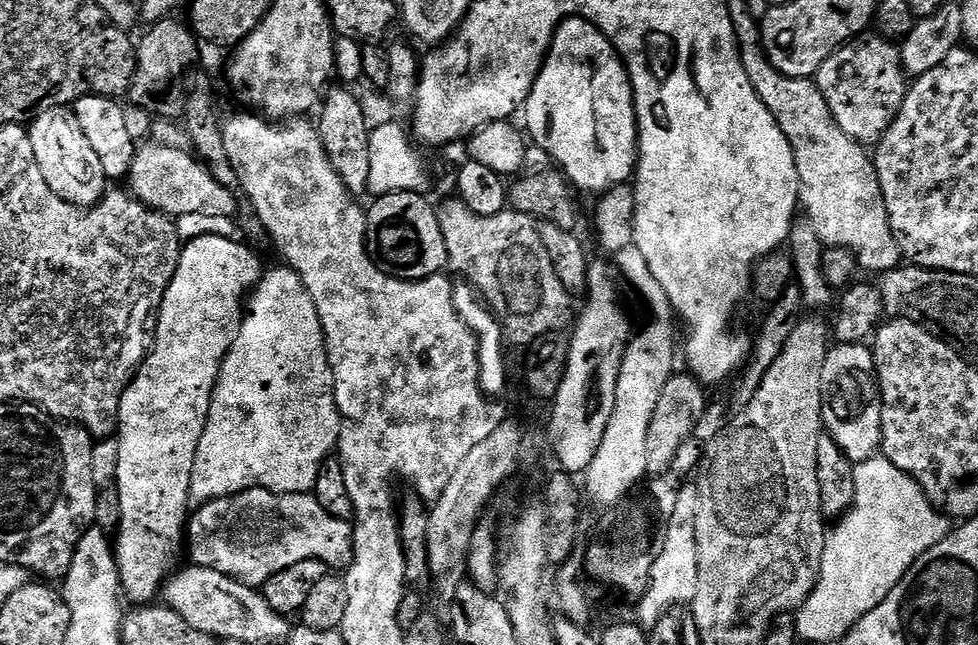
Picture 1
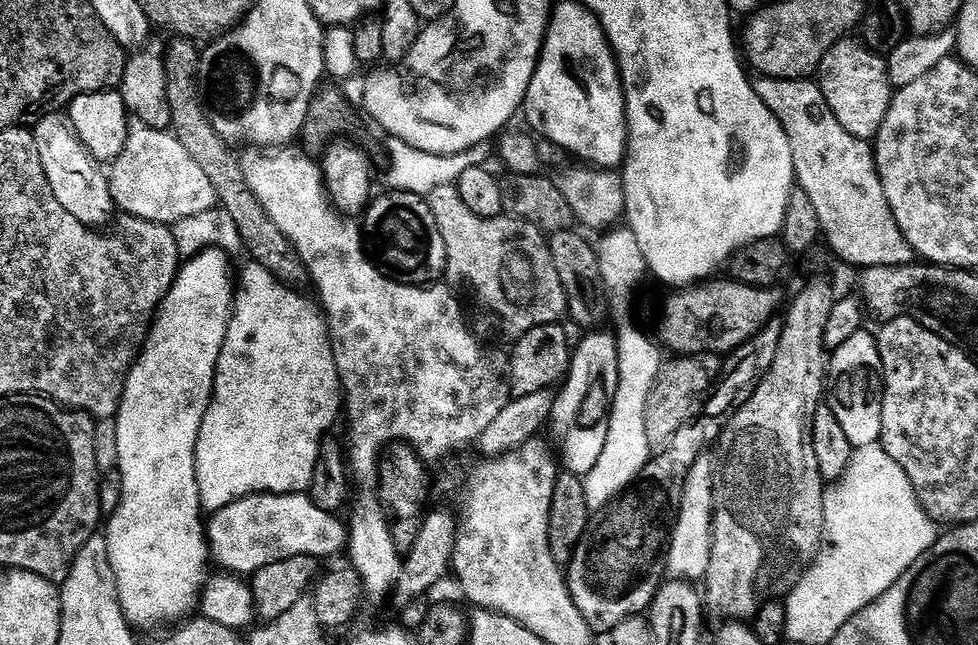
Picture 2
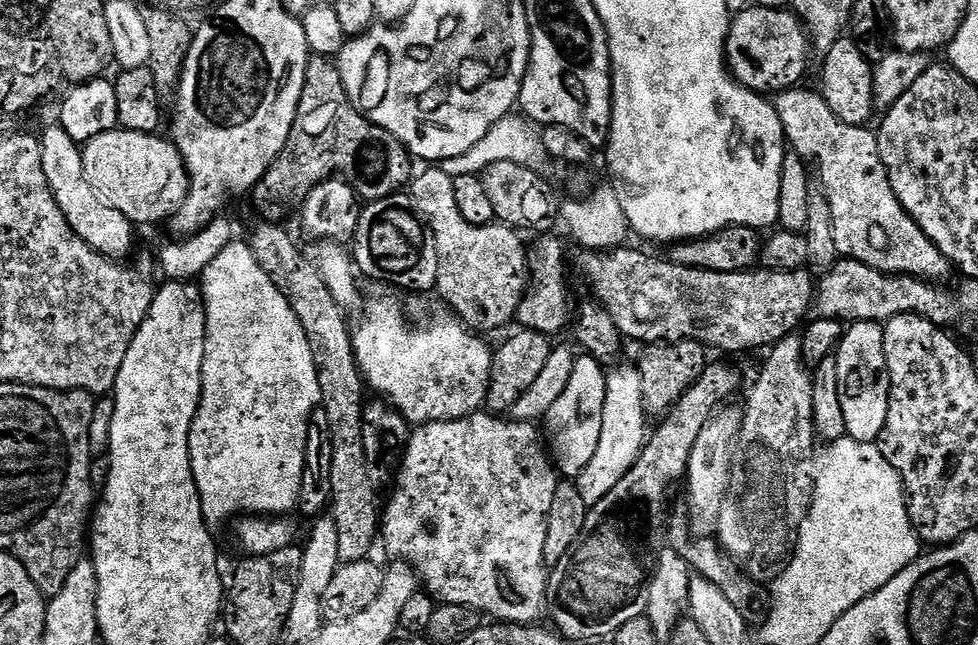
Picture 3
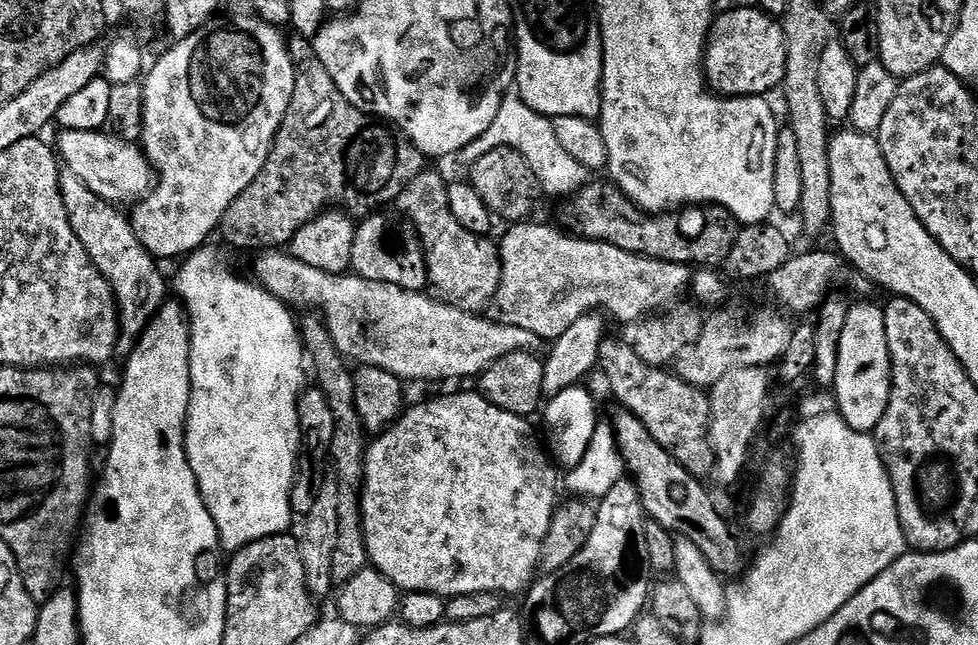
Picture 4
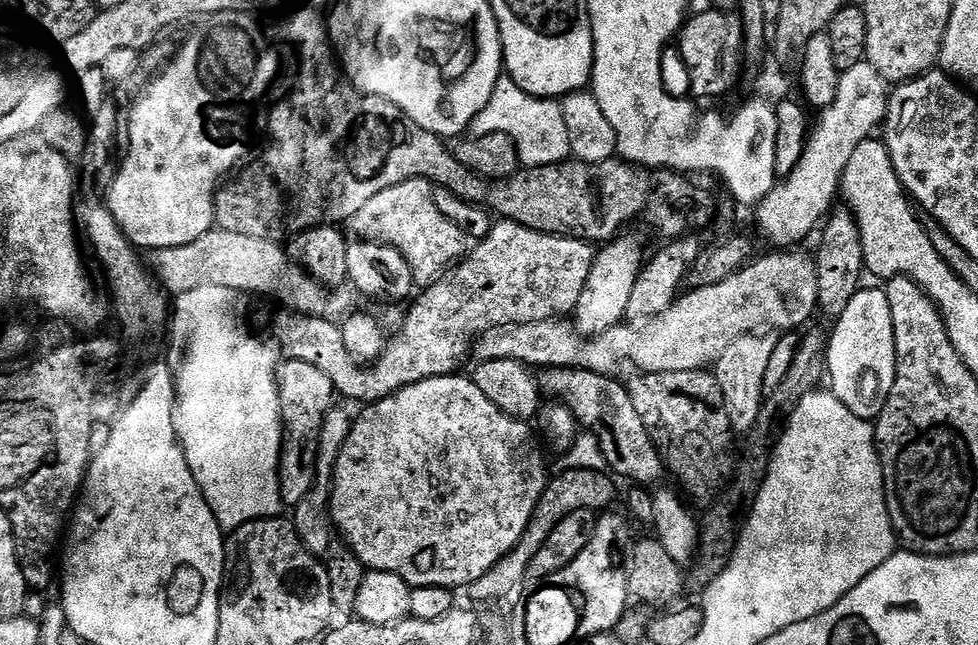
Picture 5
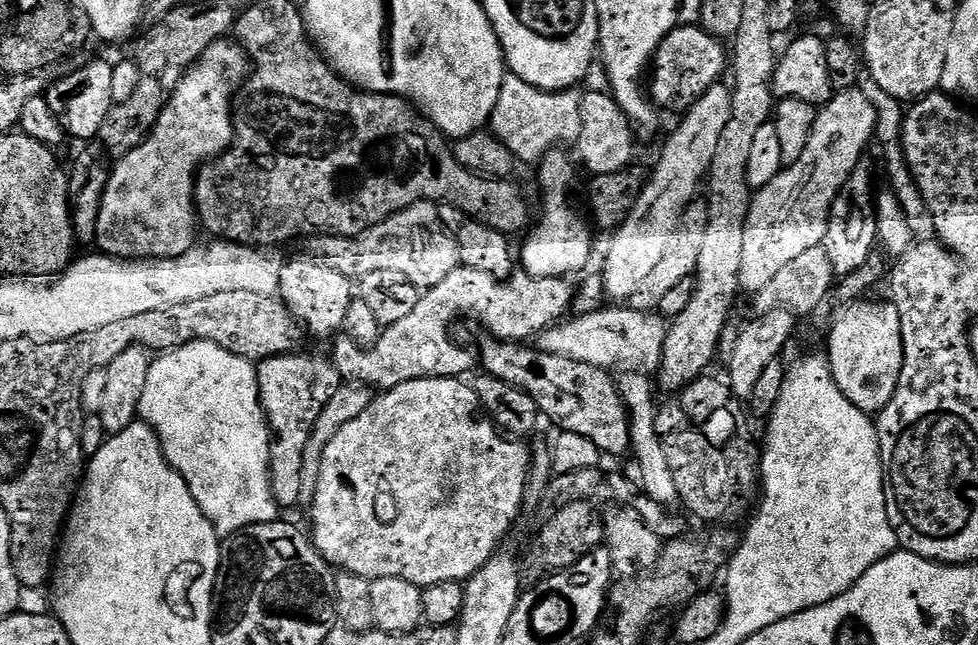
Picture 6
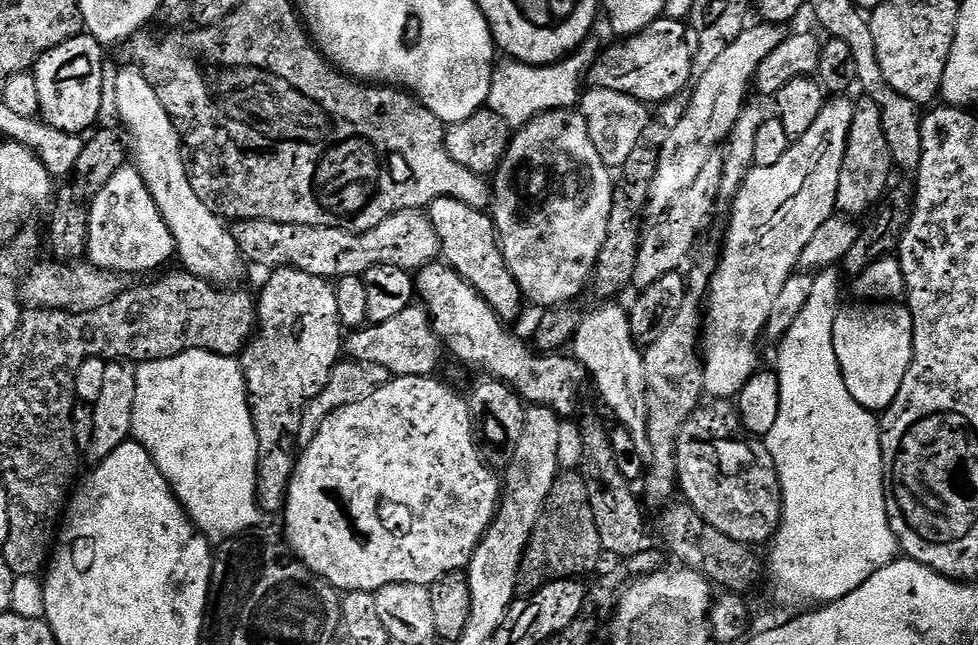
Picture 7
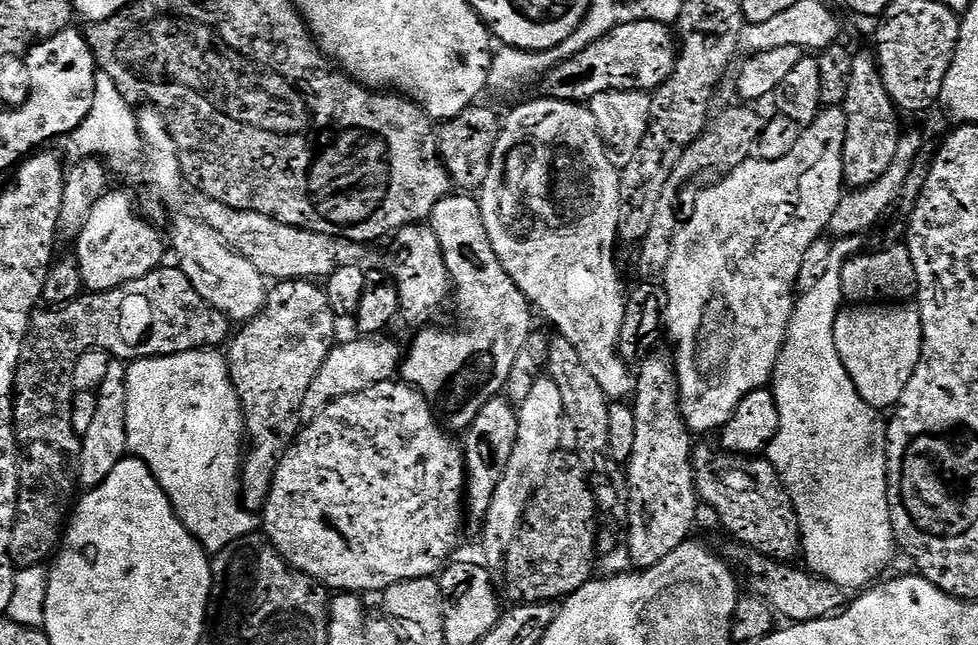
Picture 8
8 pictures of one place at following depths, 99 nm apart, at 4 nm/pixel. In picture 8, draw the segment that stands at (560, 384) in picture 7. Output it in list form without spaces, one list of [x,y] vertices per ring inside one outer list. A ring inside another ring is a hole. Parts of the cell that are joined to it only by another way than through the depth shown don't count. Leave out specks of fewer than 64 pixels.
[[[424,222],[407,224],[405,228],[397,228],[388,242],[388,253],[384,256],[382,268],[396,283],[400,316],[408,320],[424,320],[420,322],[431,321],[428,319],[439,310],[440,303],[450,296],[446,262],[434,230]]]

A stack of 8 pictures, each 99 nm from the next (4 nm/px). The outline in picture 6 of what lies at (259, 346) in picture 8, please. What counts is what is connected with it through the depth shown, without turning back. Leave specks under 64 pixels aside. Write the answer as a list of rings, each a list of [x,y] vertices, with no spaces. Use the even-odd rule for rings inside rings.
[[[319,255],[296,256],[280,264],[278,295],[311,335],[313,332],[316,336],[332,338],[343,329],[346,310],[354,298],[354,284],[336,265]],[[289,354],[259,361],[256,377],[260,387],[260,401],[272,431],[270,446],[270,474],[272,496],[277,509],[292,508],[304,496],[304,464],[308,460],[306,444],[322,410],[342,387],[340,372],[327,355],[304,356]]]

